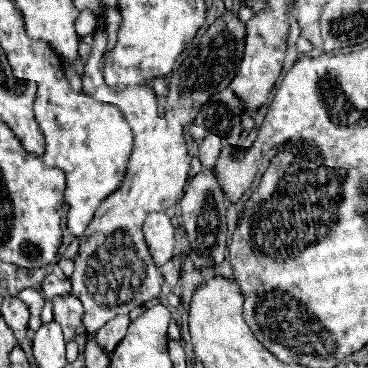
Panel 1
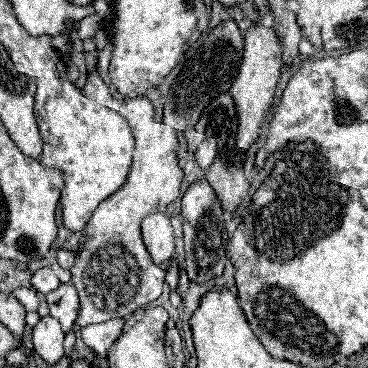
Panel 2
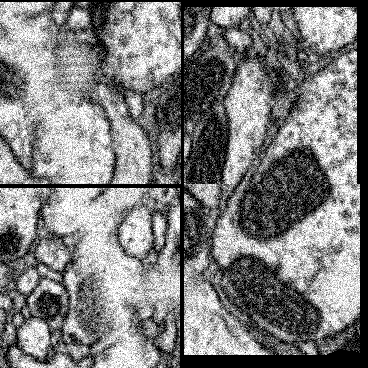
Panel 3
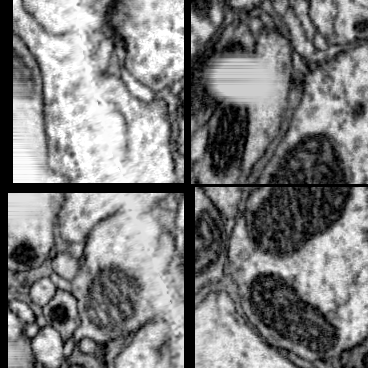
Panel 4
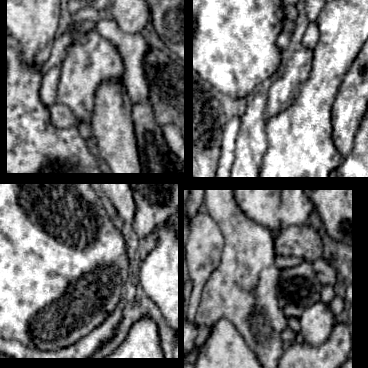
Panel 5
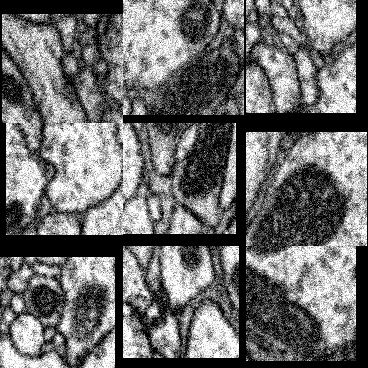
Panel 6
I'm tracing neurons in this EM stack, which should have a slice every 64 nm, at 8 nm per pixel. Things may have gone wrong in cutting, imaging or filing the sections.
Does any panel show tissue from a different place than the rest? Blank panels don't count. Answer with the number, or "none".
none

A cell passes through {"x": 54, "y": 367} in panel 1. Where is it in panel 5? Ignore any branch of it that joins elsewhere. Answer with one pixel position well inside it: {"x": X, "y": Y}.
{"x": 316, "y": 322}

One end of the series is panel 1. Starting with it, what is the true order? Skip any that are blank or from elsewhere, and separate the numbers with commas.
1, 2, 4, 3, 6, 5

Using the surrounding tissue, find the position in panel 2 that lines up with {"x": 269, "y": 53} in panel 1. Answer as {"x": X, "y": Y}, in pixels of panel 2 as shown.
{"x": 270, "y": 54}

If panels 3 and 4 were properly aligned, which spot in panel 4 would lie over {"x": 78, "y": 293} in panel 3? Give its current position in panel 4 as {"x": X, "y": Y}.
{"x": 90, "y": 299}

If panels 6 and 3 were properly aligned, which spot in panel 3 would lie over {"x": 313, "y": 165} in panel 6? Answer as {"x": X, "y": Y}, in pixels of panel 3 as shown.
{"x": 300, "y": 155}

